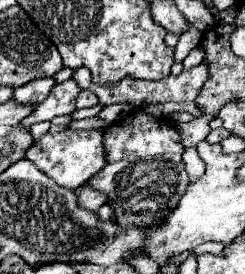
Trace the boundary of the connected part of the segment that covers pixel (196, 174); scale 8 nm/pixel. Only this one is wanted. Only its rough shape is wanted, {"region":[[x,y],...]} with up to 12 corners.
{"region":[[195,148],[183,154],[189,180],[203,176],[205,164]]}

